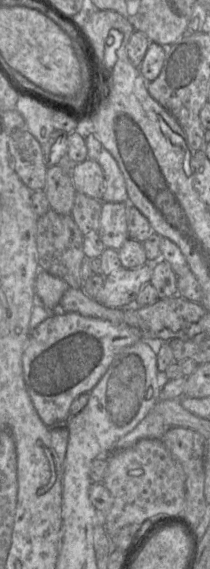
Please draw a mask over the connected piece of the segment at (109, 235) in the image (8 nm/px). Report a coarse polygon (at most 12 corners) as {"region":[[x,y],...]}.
{"region":[[102,202],[97,233],[118,250],[129,238],[128,203]]}

